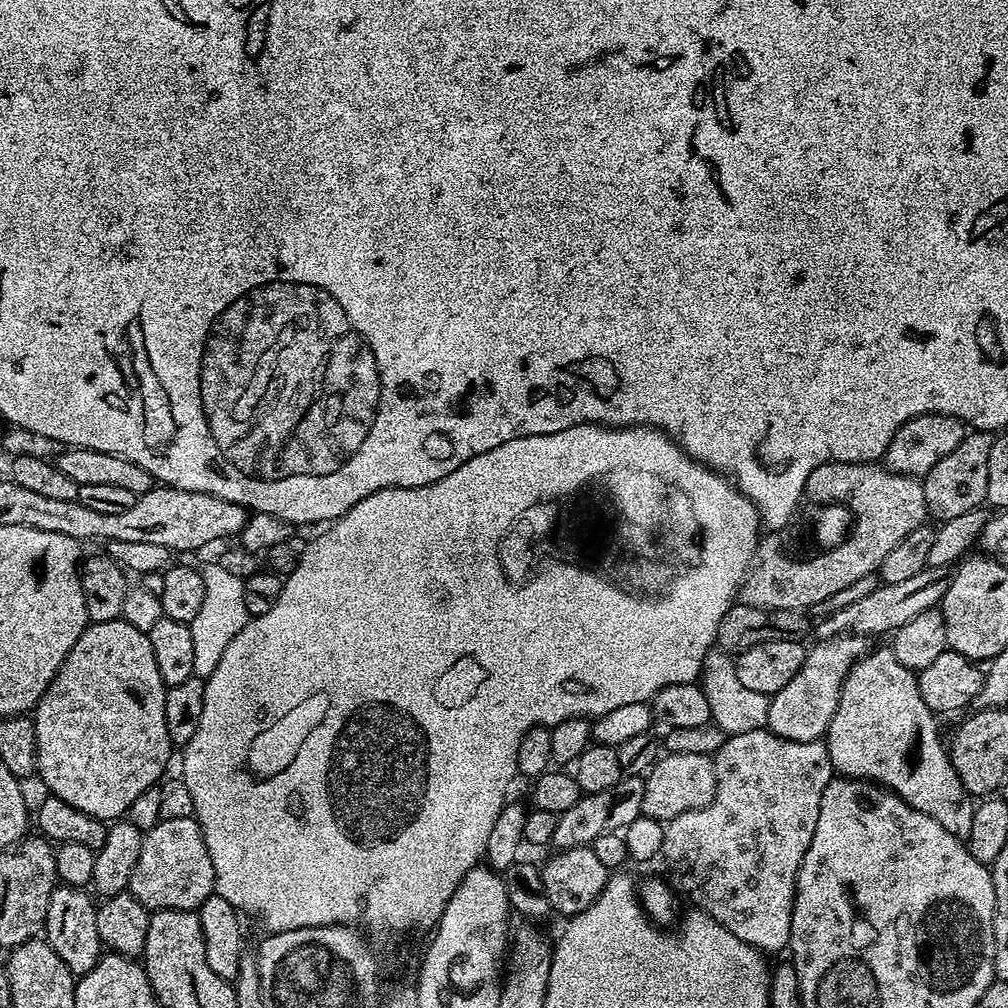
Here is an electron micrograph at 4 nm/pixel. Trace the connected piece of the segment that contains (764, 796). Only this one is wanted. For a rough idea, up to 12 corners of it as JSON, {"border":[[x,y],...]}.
{"border":[[728,736],[716,793],[664,824],[681,897],[785,951],[823,739]]}

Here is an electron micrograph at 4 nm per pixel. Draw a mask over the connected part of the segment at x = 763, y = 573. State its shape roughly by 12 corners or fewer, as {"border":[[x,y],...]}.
{"border":[[832,466],[860,516],[832,556],[757,555],[739,603],[809,610],[873,575],[928,516],[923,483]]}

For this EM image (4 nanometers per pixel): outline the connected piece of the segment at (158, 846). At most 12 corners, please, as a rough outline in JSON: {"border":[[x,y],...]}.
{"border":[[200,823],[145,832],[126,890],[149,913],[196,912],[216,891]]}

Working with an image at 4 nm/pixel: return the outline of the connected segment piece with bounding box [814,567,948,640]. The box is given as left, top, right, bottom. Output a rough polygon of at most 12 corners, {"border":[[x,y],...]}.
{"border":[[943,568],[881,583],[815,625],[816,640],[897,632],[939,605]]}

